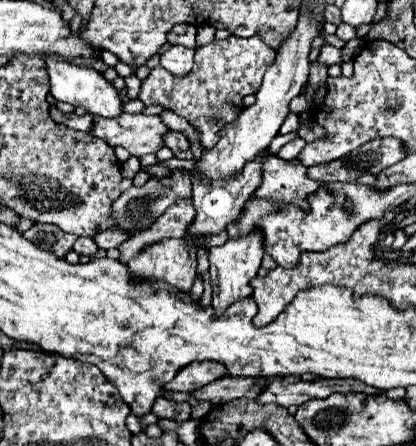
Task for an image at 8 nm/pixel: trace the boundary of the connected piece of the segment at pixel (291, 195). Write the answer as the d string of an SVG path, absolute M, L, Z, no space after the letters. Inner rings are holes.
M268 154L262 160L262 170L262 184L256 190L256 198L268 198L274 202L308 208L308 194L314 194L316 188L326 186L310 180L306 166L302 166L300 160L286 162L278 156Z

